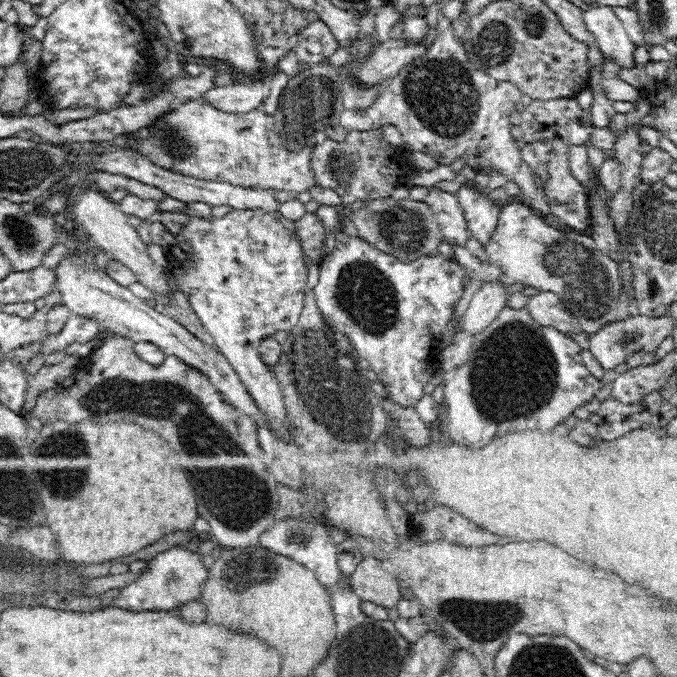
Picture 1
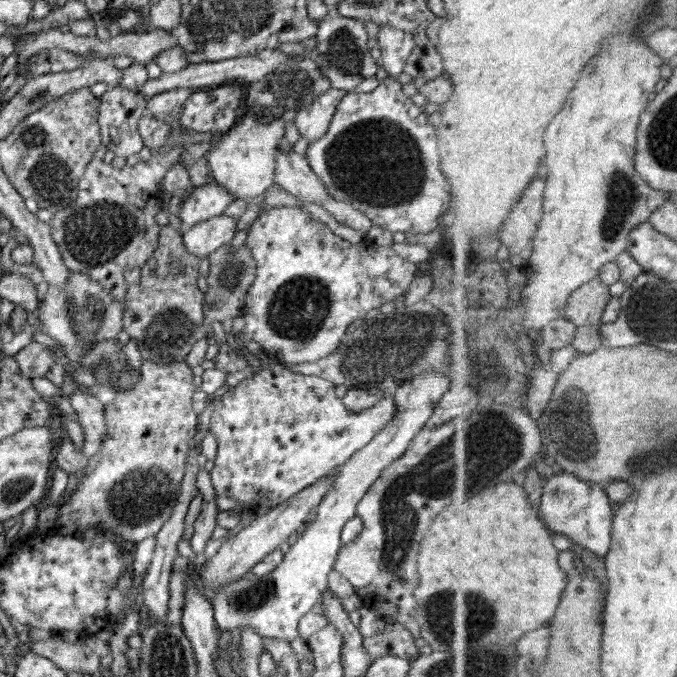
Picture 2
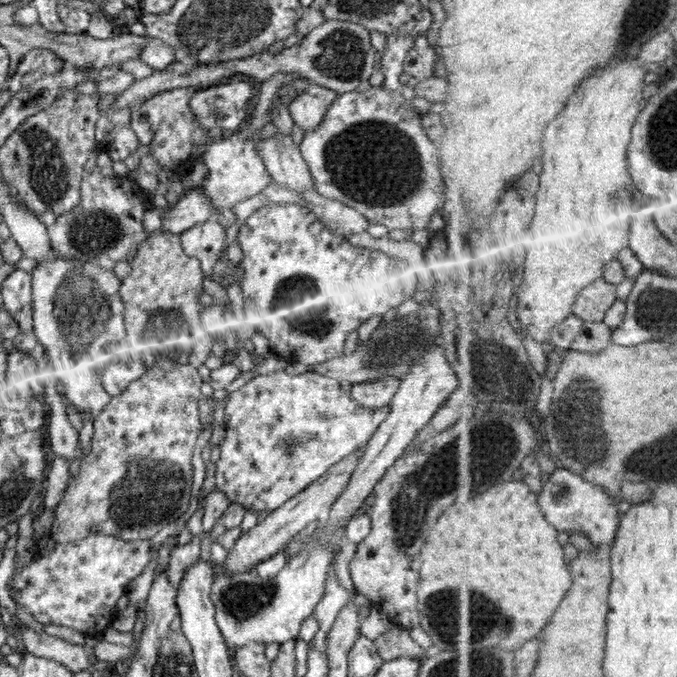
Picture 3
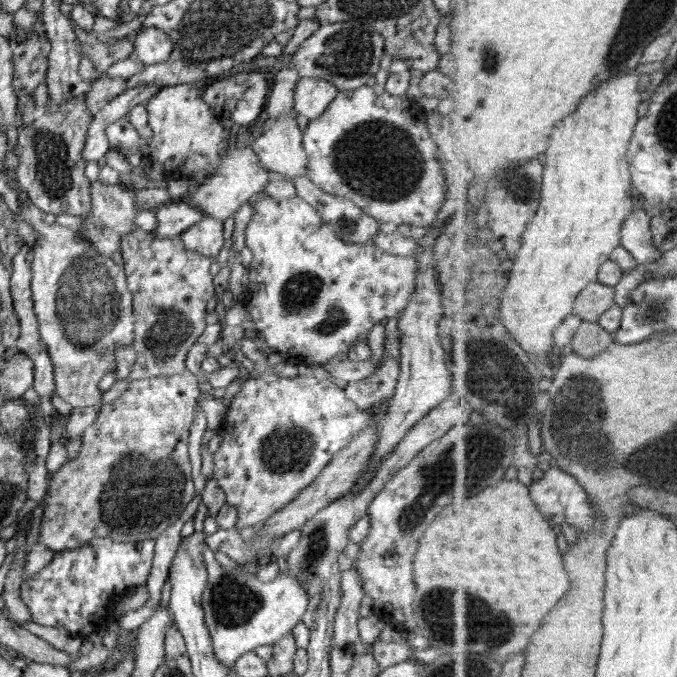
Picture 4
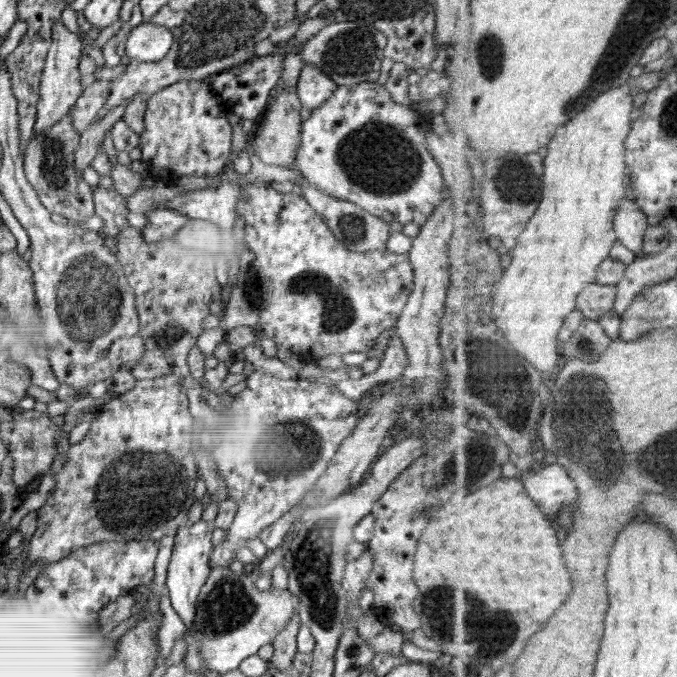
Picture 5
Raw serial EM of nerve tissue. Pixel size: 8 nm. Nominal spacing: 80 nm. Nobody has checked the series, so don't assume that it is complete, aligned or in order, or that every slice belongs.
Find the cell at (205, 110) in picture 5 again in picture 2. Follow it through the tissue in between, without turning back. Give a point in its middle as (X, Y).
(167, 106)

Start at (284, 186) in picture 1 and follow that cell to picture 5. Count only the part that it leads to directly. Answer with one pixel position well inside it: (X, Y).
(133, 478)

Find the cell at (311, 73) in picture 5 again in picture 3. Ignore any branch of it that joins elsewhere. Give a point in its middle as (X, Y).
(308, 110)

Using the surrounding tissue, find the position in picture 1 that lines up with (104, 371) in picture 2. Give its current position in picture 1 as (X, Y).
(303, 104)

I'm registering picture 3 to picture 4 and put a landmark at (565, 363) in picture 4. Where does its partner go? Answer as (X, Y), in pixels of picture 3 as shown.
(569, 362)

